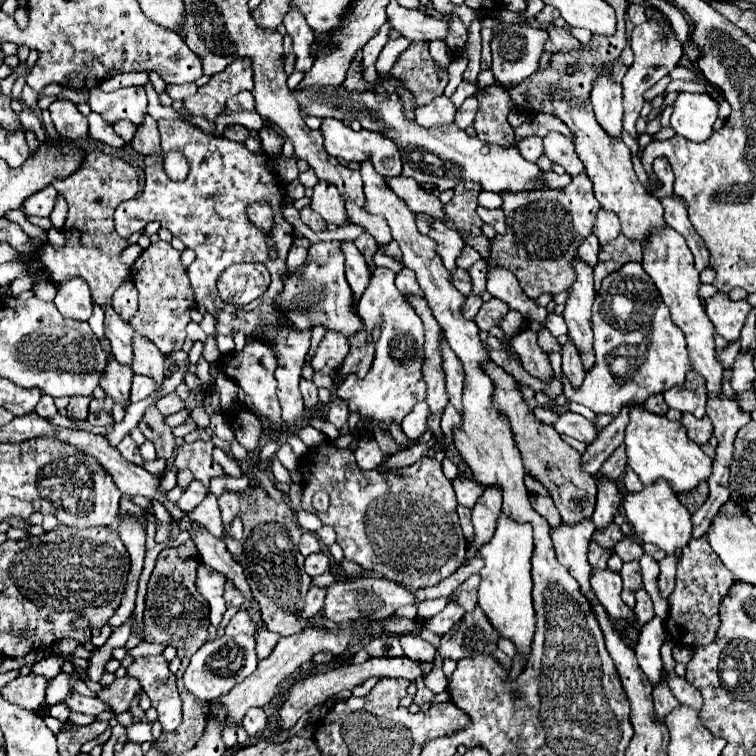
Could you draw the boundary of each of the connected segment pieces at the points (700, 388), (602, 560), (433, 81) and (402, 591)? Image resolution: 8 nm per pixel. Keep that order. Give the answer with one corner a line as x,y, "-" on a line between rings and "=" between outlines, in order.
688,372
686,382
680,386
674,386
664,392
664,400
670,408
676,408
680,412
690,412
696,418
706,416
706,390
704,380
696,376
694,372
=
592,540
592,544
590,544
590,548
588,548
588,562
590,562
590,566
592,568
606,568
606,560
608,560
608,556
612,554
612,550
604,550
602,546
598,546
594,540
=
416,42
410,48
406,48
396,60
394,68
382,76
394,76
402,80
406,88
416,94
418,106
432,102
436,96
444,92
448,84
448,74
440,72
436,64
432,64
428,46
424,42
=
364,576
356,580
338,580
330,584
328,596
324,600
324,616
336,624
346,624
350,620
380,620
380,618
392,616
402,606
414,606
414,604
420,604
420,602
404,586
392,580

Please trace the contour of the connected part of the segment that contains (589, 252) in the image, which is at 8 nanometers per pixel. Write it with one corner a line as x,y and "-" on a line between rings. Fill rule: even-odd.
590,234
590,236
584,240
584,244
580,244
578,256
580,256
580,260
584,260
584,264
588,264
590,268
594,268
594,266
598,264
598,250
600,250
600,244
598,244
596,236

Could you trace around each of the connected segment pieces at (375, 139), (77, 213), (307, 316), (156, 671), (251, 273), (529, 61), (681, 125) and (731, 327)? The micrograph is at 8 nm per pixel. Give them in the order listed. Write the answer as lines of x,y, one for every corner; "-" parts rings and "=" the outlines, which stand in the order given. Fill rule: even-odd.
324,118
322,126
322,136
324,136
324,148
328,150
330,156
334,158
342,158
346,162
364,162
366,158
372,160
376,172
384,178
390,178
390,176
400,176
402,172
402,158
400,158
400,148
390,140
386,138
384,134
380,132
372,132
372,130
360,130
360,132
354,132
348,124
340,122
340,120
334,120
334,118
=
85,151
80,162
80,168
66,178
56,178
52,186
64,194
68,202
68,218
64,224
68,246
64,250
54,250
52,246
34,260
42,268
48,268
54,276
54,284
60,284
68,276
82,276
90,290
92,300
106,308
106,338
110,340
112,354
122,366
132,366
134,352
132,352
132,328
120,320
110,308
110,298
114,290
130,276
130,268
120,262
120,252
128,246
128,242
116,236
114,230
114,210
120,202
130,200
138,192
138,174
136,170
120,158
108,156
104,152
=
338,242
312,244
308,248
308,258
298,272
286,272
282,278
284,288
280,290
276,304
290,328
310,332
314,326
324,326
328,332
340,332
346,338
362,332
364,320
354,312
354,292
344,276
344,256
340,256
=
162,654
136,658
128,666
128,674
138,678
142,688
158,710
158,722
164,732
172,732
182,720
182,702
176,688
176,676
168,670
168,662
=
234,264
221,274
217,288
220,297
228,304
248,304
266,292
270,274
264,264
=
526,22
512,24
512,26
504,28
492,40
492,60
494,60
492,72
494,72
494,78
502,86
516,86
522,80
526,80
530,74
534,74
538,70
538,62
544,54
544,44
546,42
548,42
548,32
542,30
542,28
530,26
=
680,92
674,102
670,124
676,134
692,142
702,142
710,138
716,118
718,118
718,102
712,100
706,92
702,94
=
718,292
716,296
706,300
706,314
712,320
716,332
726,340
734,342
740,338
740,330
750,314
752,306
746,300
730,300
726,292

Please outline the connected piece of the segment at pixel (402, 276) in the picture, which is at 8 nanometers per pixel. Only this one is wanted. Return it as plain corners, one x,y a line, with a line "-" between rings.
404,268
398,276
396,276
396,286
404,296
424,296
424,292
420,292
420,286
416,282
416,276
412,270

